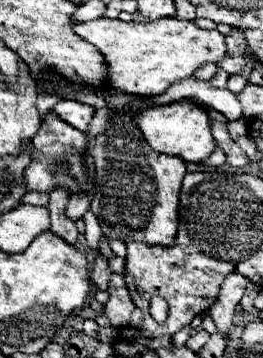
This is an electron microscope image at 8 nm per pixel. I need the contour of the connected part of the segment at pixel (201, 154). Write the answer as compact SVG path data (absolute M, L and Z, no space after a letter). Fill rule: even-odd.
M175 100L167 106L149 106L145 110L139 110L133 114L133 122L141 130L147 144L161 154L179 156L185 162L201 162L215 150L215 140L211 134L211 118L209 114L189 102L189 100Z

